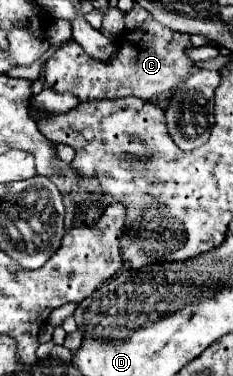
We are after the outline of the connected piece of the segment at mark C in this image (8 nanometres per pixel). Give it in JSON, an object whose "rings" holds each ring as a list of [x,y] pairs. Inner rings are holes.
{"rings":[[[147,18],[143,28],[123,30],[119,46],[111,60],[95,60],[79,48],[71,38],[67,40],[43,66],[45,84],[55,92],[75,94],[79,100],[99,100],[99,98],[125,98],[137,96],[141,100],[151,100],[167,90],[177,88],[195,68],[195,62],[189,58],[189,50],[195,48],[191,34],[175,32],[153,18]],[[140,42],[140,44],[131,44]]]}

